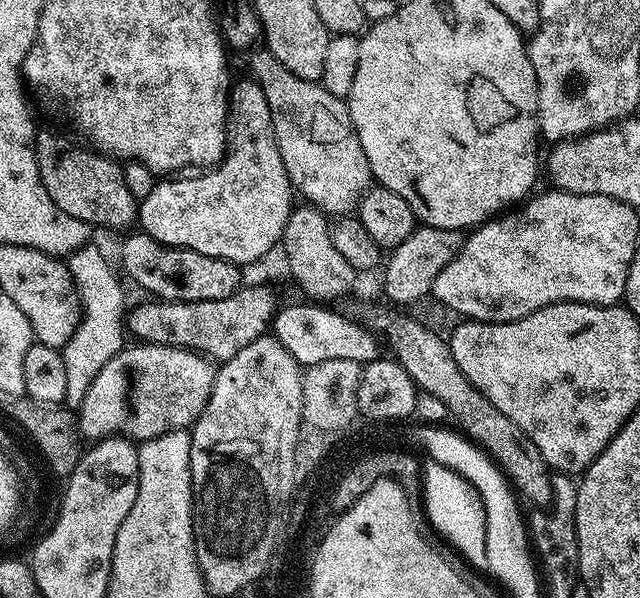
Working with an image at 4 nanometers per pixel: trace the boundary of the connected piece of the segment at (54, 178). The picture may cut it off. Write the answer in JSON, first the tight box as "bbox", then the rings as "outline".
{"bbox":[35,130,137,231],"outline":[[[40,130],[35,136],[37,169],[45,190],[62,213],[90,224],[119,231],[137,219],[137,200],[129,193],[124,168],[116,160],[86,146],[78,147],[59,135]]]}

